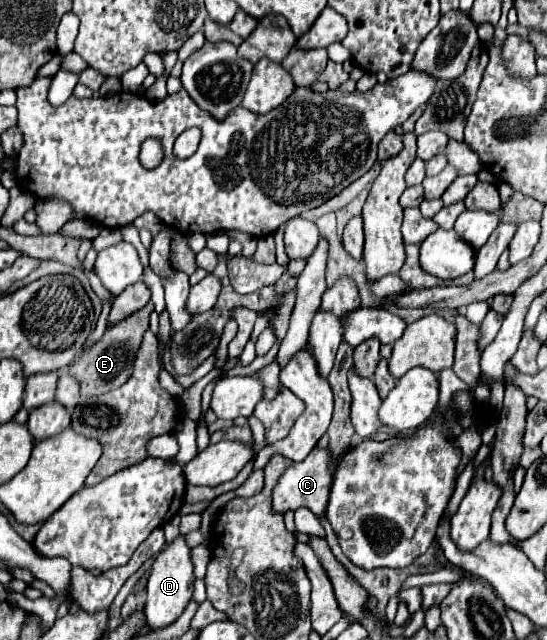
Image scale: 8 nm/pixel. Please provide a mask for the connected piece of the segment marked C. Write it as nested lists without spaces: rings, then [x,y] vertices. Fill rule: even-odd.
[[[315,447],[301,463],[289,465],[283,471],[283,475],[279,477],[279,481],[275,483],[275,487],[271,491],[273,513],[285,515],[287,511],[297,511],[299,507],[307,507],[309,511],[315,513],[317,519],[321,519],[325,515],[327,503],[329,503],[329,493],[331,493],[333,479],[335,479],[335,459],[331,457],[331,451]]]

